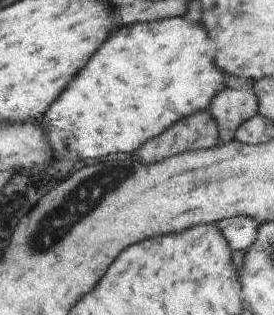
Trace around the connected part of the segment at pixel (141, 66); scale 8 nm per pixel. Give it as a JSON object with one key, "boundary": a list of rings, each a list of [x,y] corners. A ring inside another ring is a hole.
{"boundary":[[[170,18],[164,22],[134,23],[119,28],[114,38],[110,38],[98,52],[98,58],[90,62],[90,70],[62,94],[44,118],[50,138],[54,138],[58,160],[66,160],[68,152],[88,160],[100,160],[120,152],[136,152],[148,140],[163,135],[185,118],[211,110],[217,94],[228,88],[228,76],[216,66],[216,48],[206,26],[190,22],[188,18]]]}

